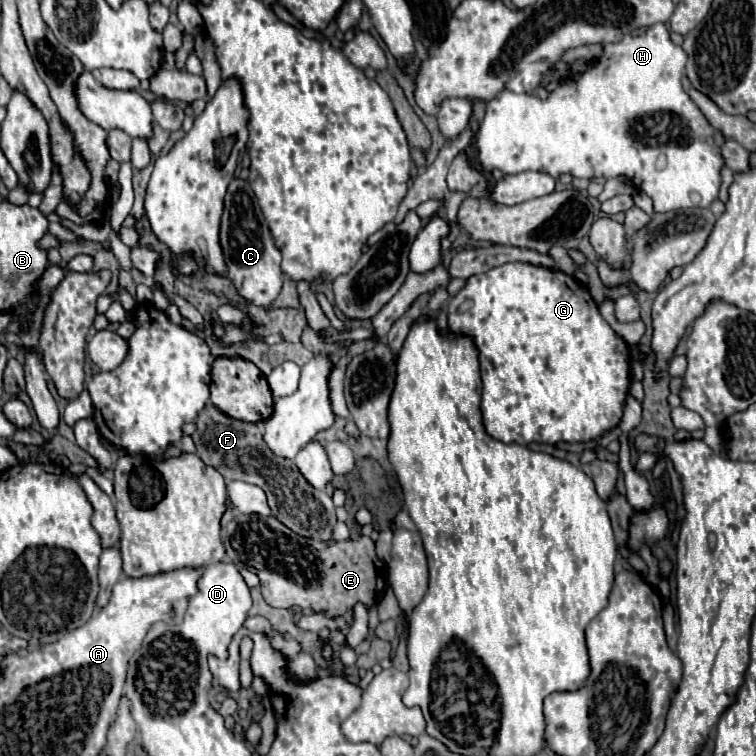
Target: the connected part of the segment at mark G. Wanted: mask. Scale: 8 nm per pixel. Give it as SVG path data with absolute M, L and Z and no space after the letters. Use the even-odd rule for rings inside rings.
M513 262L503 264L497 268L491 268L485 274L471 276L465 286L459 290L457 296L449 300L449 332L455 336L469 336L479 352L479 364L481 364L481 378L483 378L483 400L481 400L481 414L483 414L483 426L485 432L501 442L515 442L515 444L557 444L557 442L581 442L581 440L597 440L605 432L609 432L615 422L621 422L623 418L623 406L627 400L627 394L631 390L631 348L625 344L625 340L605 322L605 318L599 314L599 308L595 308L595 302L589 294L589 290L575 280L575 276L567 276L559 270ZM471 298L475 304L469 312L457 314L459 304Z

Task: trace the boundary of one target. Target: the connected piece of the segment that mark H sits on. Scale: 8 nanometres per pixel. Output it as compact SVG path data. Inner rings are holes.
M655 24L645 28L641 34L633 36L633 34L625 34L619 42L613 44L603 44L602 54L594 59L587 70L575 78L569 78L565 82L559 82L559 86L549 92L549 96L545 100L541 100L537 94L515 94L511 90L501 90L489 104L487 104L487 112L483 122L479 124L479 130L475 134L475 148L477 148L477 164L481 166L481 170L485 172L493 172L493 170L501 170L503 174L519 174L525 170L539 170L539 172L549 172L551 176L559 178L559 174L569 172L571 176L577 178L615 178L615 176L625 176L633 182L635 188L639 188L641 192L645 192L651 200L653 200L653 210L657 214L663 212L671 212L671 210L681 210L681 208L709 208L713 200L719 198L719 186L721 186L721 168L725 166L723 162L723 154L721 154L721 146L725 142L725 136L715 130L707 118L701 114L701 110L695 106L695 102L689 98L689 94L683 92L681 86L681 78L683 78L683 70L685 70L685 62L687 62L687 54L681 46L675 46L669 38L669 30L665 24ZM597 90L603 90L603 98L597 96Z

